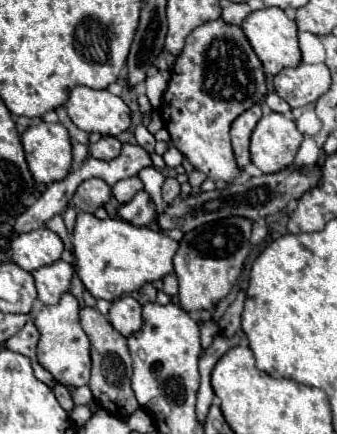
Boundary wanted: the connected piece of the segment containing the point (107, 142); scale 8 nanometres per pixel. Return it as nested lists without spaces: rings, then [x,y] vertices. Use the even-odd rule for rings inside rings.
[[[102,137],[98,143],[90,145],[90,155],[94,159],[102,159],[102,161],[112,161],[120,155],[122,151],[122,143],[116,137]]]

